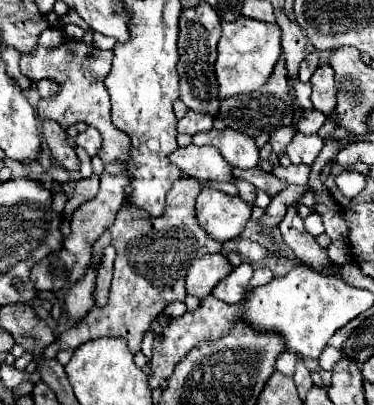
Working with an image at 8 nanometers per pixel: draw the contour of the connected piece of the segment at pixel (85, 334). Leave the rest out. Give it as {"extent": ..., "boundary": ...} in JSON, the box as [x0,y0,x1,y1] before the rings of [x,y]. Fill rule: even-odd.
{"extent":[44,177,222,359],"boundary":[[[186,177],[178,179],[168,197],[162,217],[150,217],[146,211],[130,205],[128,201],[116,215],[116,221],[110,225],[112,247],[116,249],[114,261],[114,279],[110,287],[110,299],[104,307],[94,307],[84,323],[64,331],[56,337],[46,349],[44,359],[54,359],[58,351],[76,349],[82,343],[98,337],[122,337],[126,339],[132,353],[140,351],[144,333],[150,329],[150,321],[172,301],[184,301],[184,277],[194,257],[206,253],[220,253],[222,245],[216,243],[196,221],[194,201],[200,193],[196,179]]]}

